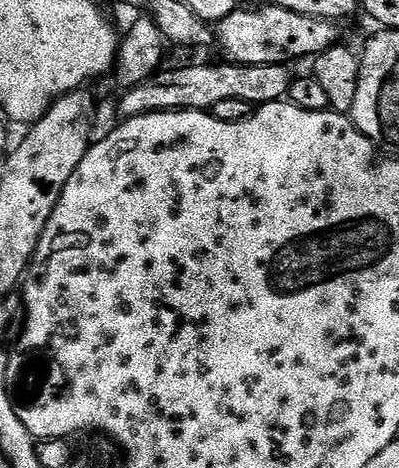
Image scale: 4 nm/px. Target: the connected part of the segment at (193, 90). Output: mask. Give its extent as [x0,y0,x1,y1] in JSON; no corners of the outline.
[119,63,293,118]

